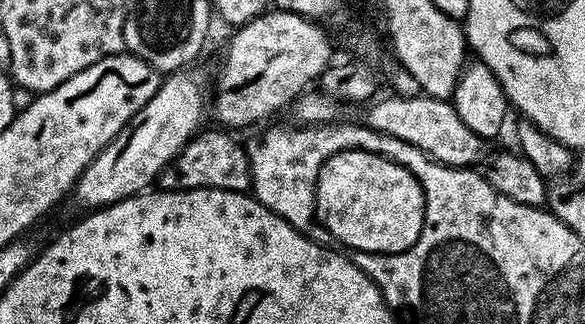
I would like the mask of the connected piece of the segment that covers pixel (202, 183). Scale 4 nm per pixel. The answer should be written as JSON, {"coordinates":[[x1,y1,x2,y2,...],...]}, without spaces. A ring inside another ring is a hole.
{"coordinates":[[201,128,200,132,182,147,182,151,174,155,174,159,166,163,158,178,161,190,169,193,195,189,221,189,235,193,248,193,251,190,252,172,245,142,240,142,236,138,239,136,233,135,227,128,215,128]]}

